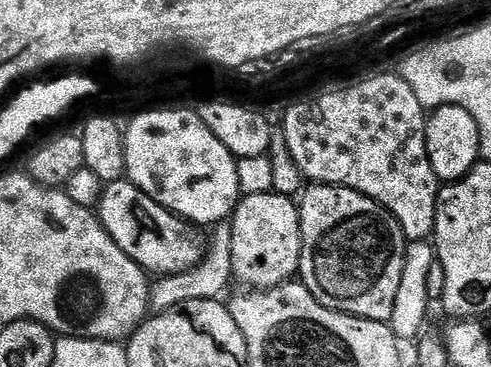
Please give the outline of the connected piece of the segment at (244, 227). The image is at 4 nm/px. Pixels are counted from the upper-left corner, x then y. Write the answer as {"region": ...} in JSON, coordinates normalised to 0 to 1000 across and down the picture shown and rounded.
{"region":[[[564,523],[507,529],[491,537],[468,594],[473,643],[475,760],[513,790],[548,790],[593,760],[611,730],[611,575],[605,553]]]}

